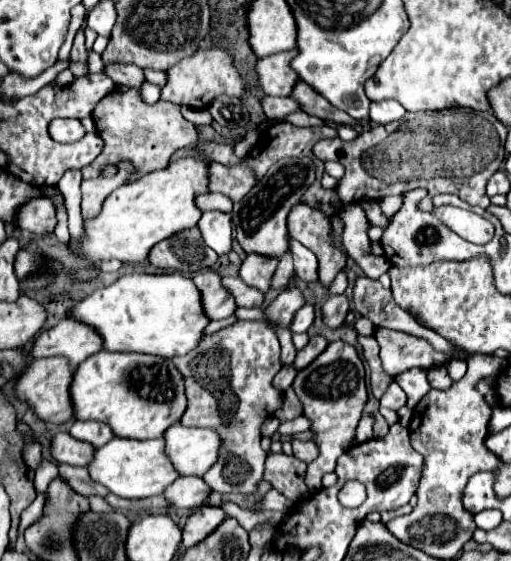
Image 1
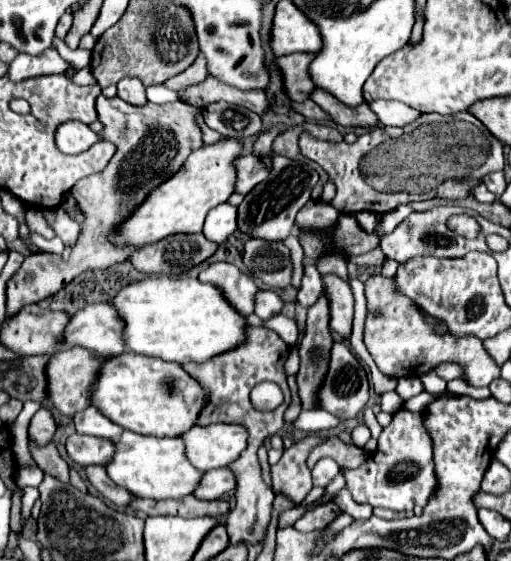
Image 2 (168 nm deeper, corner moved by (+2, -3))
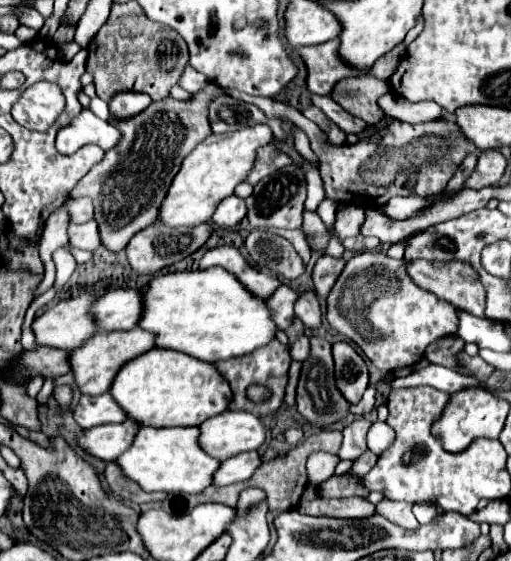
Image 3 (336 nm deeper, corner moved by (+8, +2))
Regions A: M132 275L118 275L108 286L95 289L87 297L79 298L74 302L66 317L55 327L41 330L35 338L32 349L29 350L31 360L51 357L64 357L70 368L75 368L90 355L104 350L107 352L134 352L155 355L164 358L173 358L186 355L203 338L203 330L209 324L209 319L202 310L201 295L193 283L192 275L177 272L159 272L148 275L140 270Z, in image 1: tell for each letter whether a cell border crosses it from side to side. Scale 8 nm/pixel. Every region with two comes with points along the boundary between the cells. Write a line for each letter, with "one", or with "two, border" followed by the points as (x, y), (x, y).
A: two, border (69, 317), (91, 327), (98, 334), (102, 349)

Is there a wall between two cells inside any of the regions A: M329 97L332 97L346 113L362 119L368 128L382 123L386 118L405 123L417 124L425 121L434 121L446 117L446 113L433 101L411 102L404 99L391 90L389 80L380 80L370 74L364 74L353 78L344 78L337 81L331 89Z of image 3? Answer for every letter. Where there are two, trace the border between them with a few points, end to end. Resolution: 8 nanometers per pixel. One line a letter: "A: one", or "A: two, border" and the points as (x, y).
A: two, border (391, 91), (385, 92), (376, 101), (385, 118)

